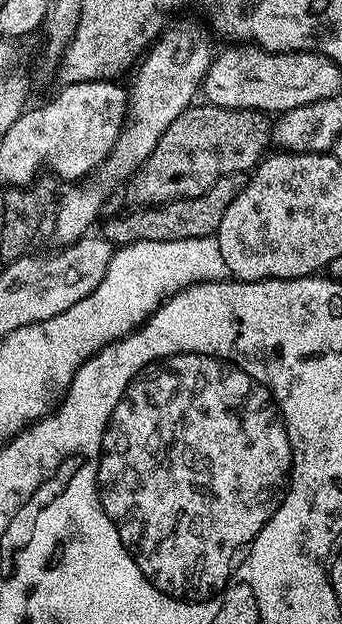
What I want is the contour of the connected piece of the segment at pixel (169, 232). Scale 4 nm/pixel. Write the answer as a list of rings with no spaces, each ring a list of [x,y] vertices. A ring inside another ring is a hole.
[[[231,173],[222,177],[201,196],[178,198],[160,206],[135,208],[129,214],[117,214],[100,223],[100,235],[115,246],[145,240],[187,240],[212,237],[221,224],[223,215],[236,196],[247,186],[248,175]]]

